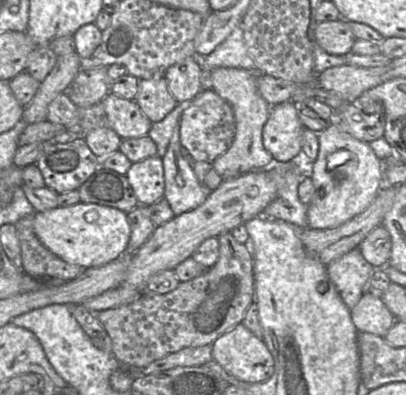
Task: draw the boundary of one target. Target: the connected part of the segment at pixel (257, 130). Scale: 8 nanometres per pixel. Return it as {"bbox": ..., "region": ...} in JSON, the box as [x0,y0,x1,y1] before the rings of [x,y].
{"bbox":[209,68,274,179],"region":[[[216,68],[209,74],[209,88],[230,104],[235,117],[232,143],[225,153],[213,161],[212,168],[223,179],[228,179],[271,166],[274,163],[273,157],[264,148],[262,142],[262,131],[271,106],[259,92],[256,71],[241,68]]]}

